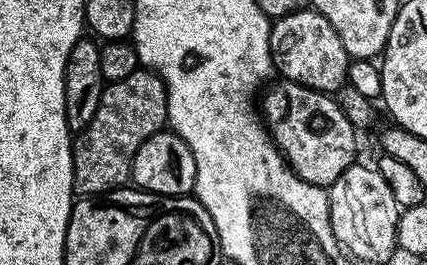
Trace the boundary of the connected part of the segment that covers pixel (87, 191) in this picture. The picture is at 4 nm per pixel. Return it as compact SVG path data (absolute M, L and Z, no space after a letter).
M139 69L131 73L131 77L123 77L123 81L108 84L99 97L99 109L95 109L95 117L83 130L76 132L73 139L74 192L81 197L96 197L126 186L133 173L133 162L135 153L139 153L139 145L143 145L143 141L147 141L147 137L156 131L162 130L168 117L165 82L156 71Z

